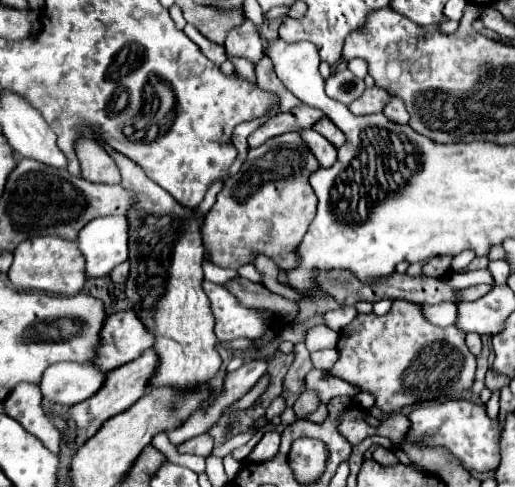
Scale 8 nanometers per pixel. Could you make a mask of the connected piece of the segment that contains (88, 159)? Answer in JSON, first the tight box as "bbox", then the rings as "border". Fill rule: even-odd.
{"bbox":[77,137,121,185],"border":[[[83,137],[77,141],[77,157],[81,163],[81,175],[87,181],[107,185],[121,183],[121,173],[115,159],[93,139]]]}

